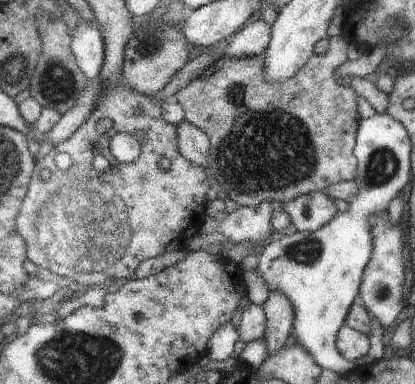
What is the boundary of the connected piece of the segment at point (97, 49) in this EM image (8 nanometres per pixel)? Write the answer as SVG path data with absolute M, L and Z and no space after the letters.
M82 19L72 35L70 43L76 64L88 80L99 78L99 71L104 67L107 44L99 27Z

